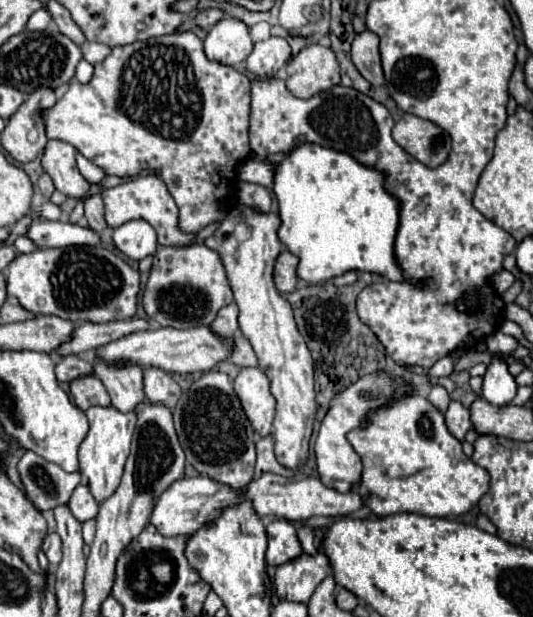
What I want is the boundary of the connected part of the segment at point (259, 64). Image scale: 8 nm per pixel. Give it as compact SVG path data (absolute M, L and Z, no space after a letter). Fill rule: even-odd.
M269 37L267 41L255 43L255 47L253 47L251 55L245 59L245 63L247 63L247 71L251 75L255 75L255 77L273 77L273 75L277 75L277 71L281 67L285 67L285 63L289 59L291 59L291 47L289 47L289 43L283 37Z

